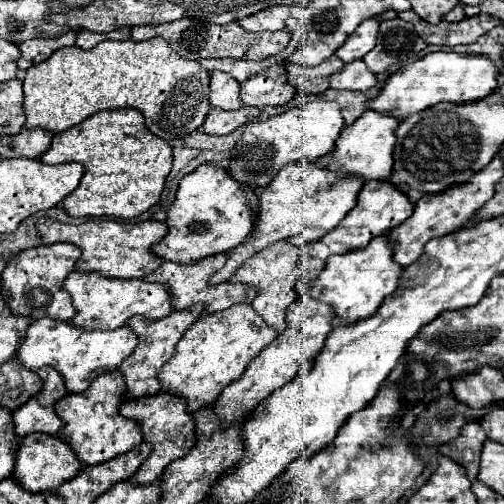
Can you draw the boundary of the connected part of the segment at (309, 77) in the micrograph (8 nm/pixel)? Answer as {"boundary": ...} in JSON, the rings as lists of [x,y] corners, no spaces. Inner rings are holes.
{"boundary":[[[331,55],[327,61],[323,61],[317,67],[303,67],[303,65],[289,63],[285,69],[287,69],[289,83],[297,91],[319,95],[329,87],[329,75],[339,73],[343,69],[343,65],[345,63],[337,55]]]}

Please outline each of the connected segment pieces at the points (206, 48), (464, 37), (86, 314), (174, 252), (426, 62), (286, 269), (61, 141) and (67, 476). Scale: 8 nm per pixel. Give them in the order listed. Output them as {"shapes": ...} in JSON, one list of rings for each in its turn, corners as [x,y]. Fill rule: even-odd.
{"shapes":[[[[179,19],[165,25],[139,25],[131,29],[131,35],[135,41],[145,41],[151,37],[163,37],[175,53],[179,53],[185,59],[205,59],[205,57],[233,57],[233,59],[253,59],[261,61],[271,55],[277,55],[283,51],[291,39],[287,29],[281,31],[263,31],[263,33],[251,33],[245,31],[239,23],[227,23],[227,25],[211,25],[197,19]]],[[[403,11],[399,13],[399,19],[409,21],[415,25],[417,33],[431,45],[447,45],[447,47],[455,47],[455,45],[463,45],[463,43],[473,43],[477,41],[483,33],[487,33],[489,29],[493,29],[499,21],[493,17],[465,17],[459,23],[445,23],[441,21],[439,25],[431,25],[427,21],[423,21],[419,15],[415,15],[413,11]]],[[[73,271],[63,281],[63,289],[71,295],[75,317],[73,325],[79,329],[119,329],[127,323],[129,317],[141,315],[145,319],[163,319],[171,313],[171,297],[163,285],[147,283],[141,279],[107,279],[99,273],[81,273]]],[[[199,165],[179,181],[175,201],[167,209],[167,235],[151,251],[163,261],[197,263],[209,255],[225,253],[247,241],[255,221],[257,193],[249,185],[239,185],[225,169],[217,165]]],[[[435,51],[393,73],[377,97],[367,101],[367,109],[405,119],[437,103],[469,103],[491,95],[497,89],[497,67],[485,55],[459,55],[455,51]]],[[[279,241],[275,245],[269,245],[267,249],[259,251],[255,257],[247,259],[239,271],[235,271],[235,275],[231,275],[229,283],[245,283],[245,285],[253,285],[257,287],[257,297],[253,299],[251,307],[257,311],[257,315],[261,315],[261,319],[273,327],[277,333],[283,333],[285,329],[285,309],[297,299],[297,291],[295,291],[295,283],[299,277],[309,277],[313,279],[317,275],[317,271],[311,273],[301,273],[301,253],[295,245],[287,243],[287,241]]],[[[137,109],[99,111],[77,127],[53,135],[51,147],[41,157],[43,163],[77,161],[85,167],[79,187],[65,197],[63,209],[71,217],[139,217],[159,203],[165,179],[171,171],[171,147],[145,127],[145,119]]],[[[31,433],[25,435],[19,443],[19,449],[15,451],[15,469],[13,479],[27,491],[27,493],[41,493],[41,491],[53,491],[61,483],[71,481],[79,471],[83,463],[77,459],[77,455],[71,451],[71,447],[61,441],[55,435],[47,433]]]]}

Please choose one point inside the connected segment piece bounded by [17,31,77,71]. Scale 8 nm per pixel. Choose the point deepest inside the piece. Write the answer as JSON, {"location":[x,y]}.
{"location":[32,52]}

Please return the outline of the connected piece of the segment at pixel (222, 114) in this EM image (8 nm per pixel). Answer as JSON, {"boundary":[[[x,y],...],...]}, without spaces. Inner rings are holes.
{"boundary":[[[213,107],[203,123],[203,131],[209,135],[227,135],[233,133],[237,127],[253,121],[259,115],[257,107],[241,107],[237,111],[223,111]]]}

